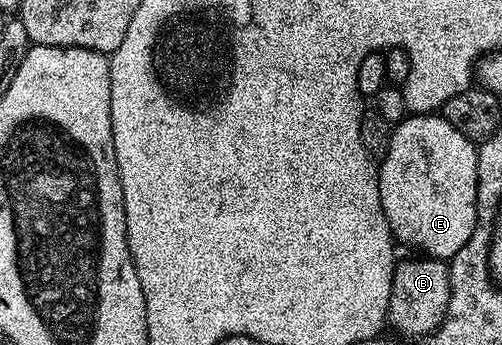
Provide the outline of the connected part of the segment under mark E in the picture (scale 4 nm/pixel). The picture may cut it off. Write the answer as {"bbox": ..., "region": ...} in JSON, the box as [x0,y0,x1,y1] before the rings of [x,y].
{"bbox":[379,113,478,261],"region":[[[436,113],[409,114],[392,127],[384,160],[380,159],[379,177],[382,209],[397,244],[413,247],[413,252],[429,259],[450,261],[474,233],[476,190],[478,189],[477,144],[466,138],[450,121]]]}

